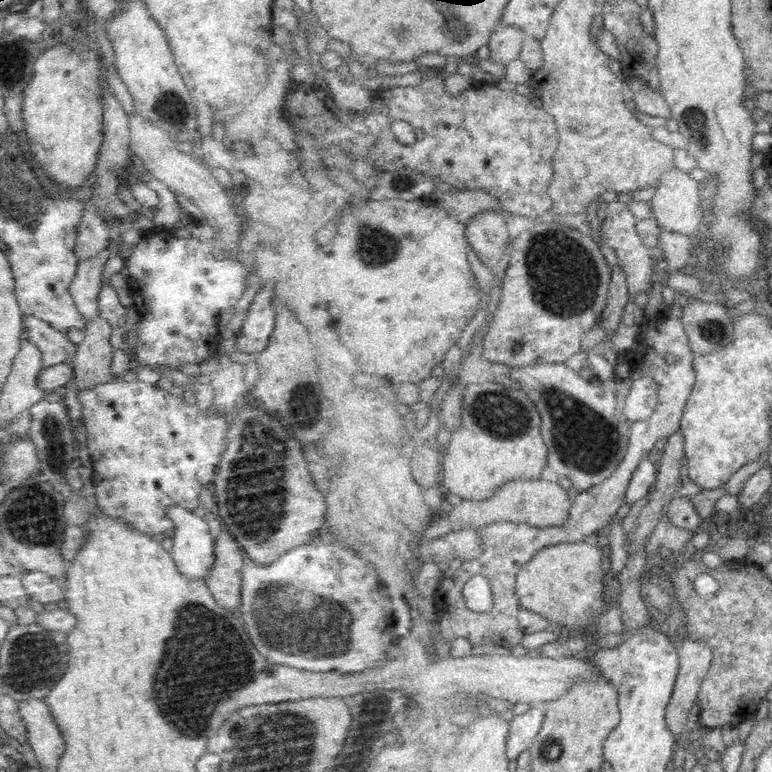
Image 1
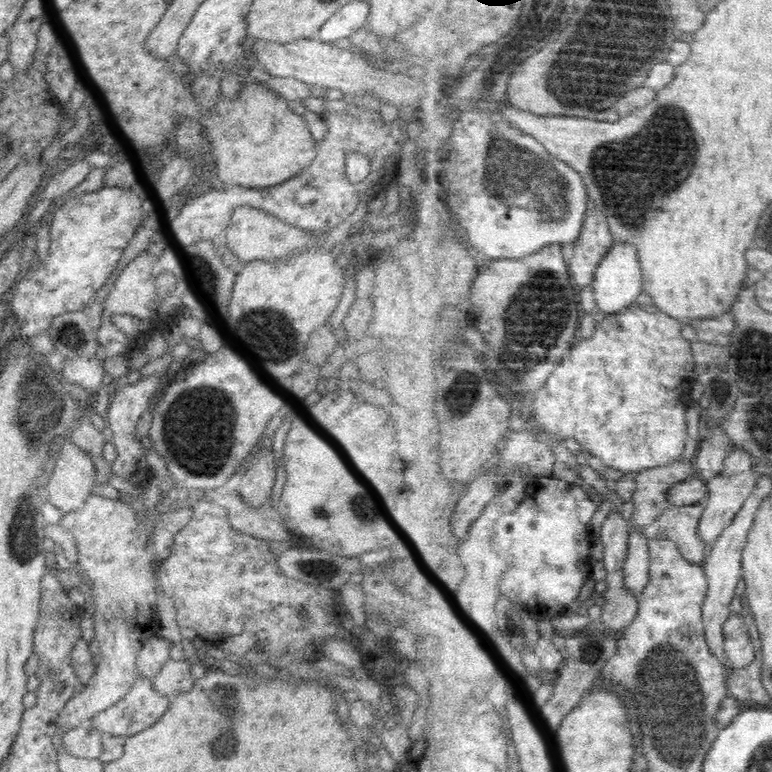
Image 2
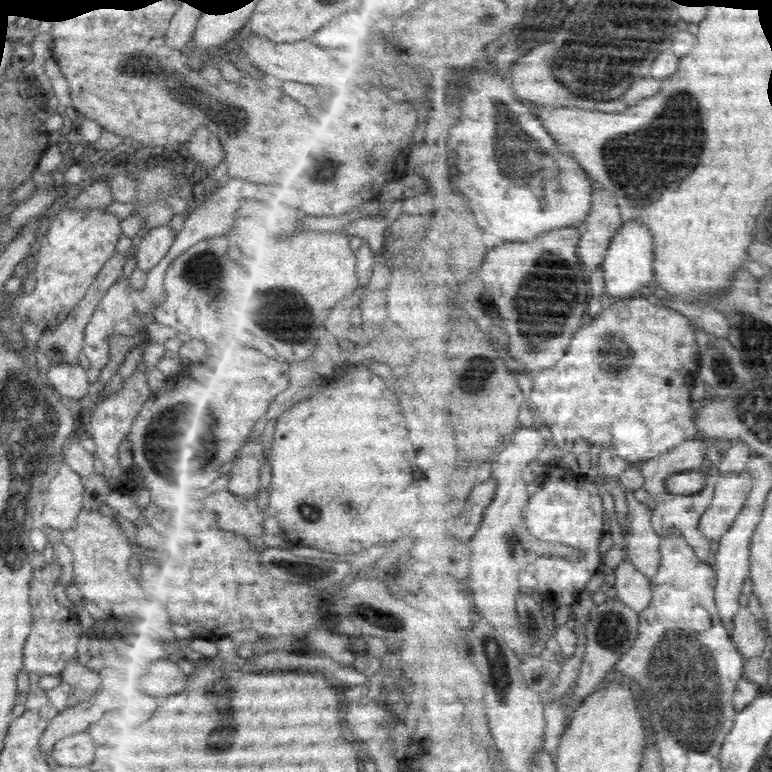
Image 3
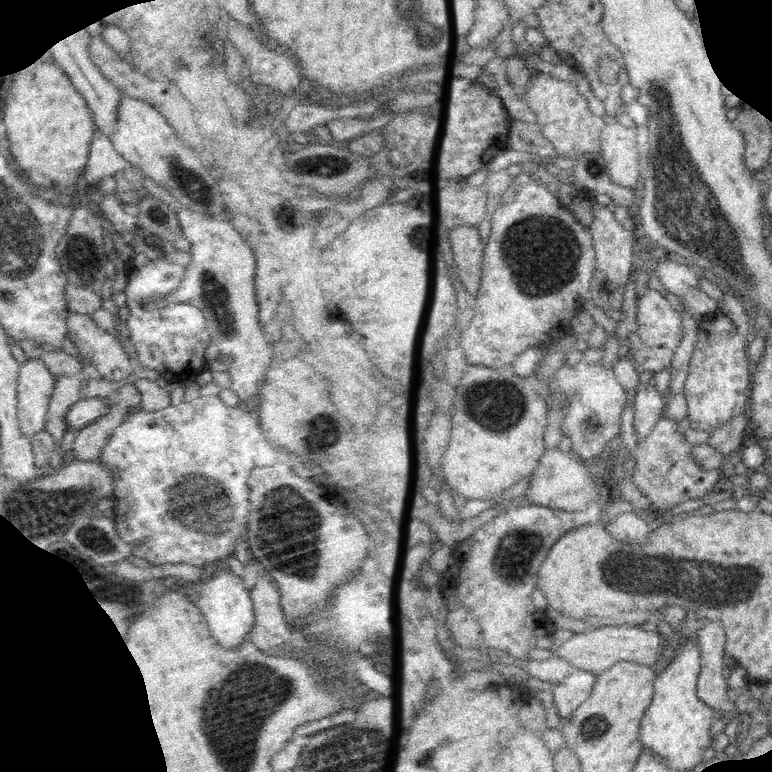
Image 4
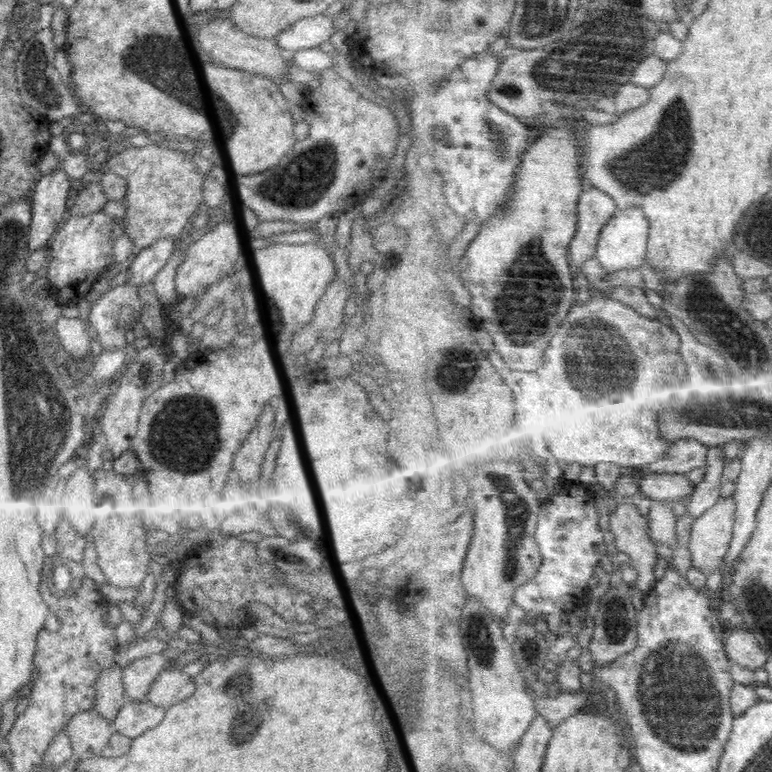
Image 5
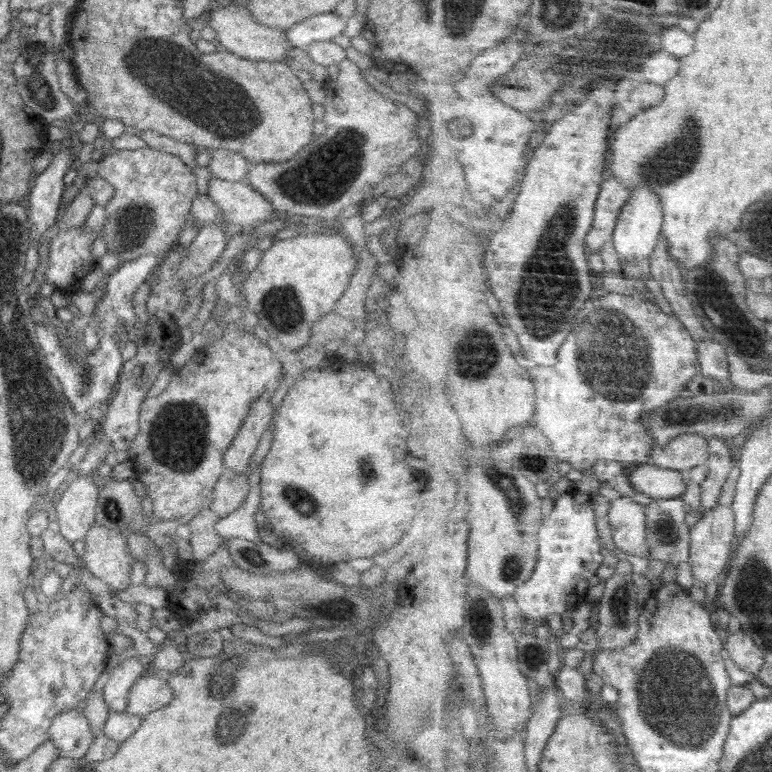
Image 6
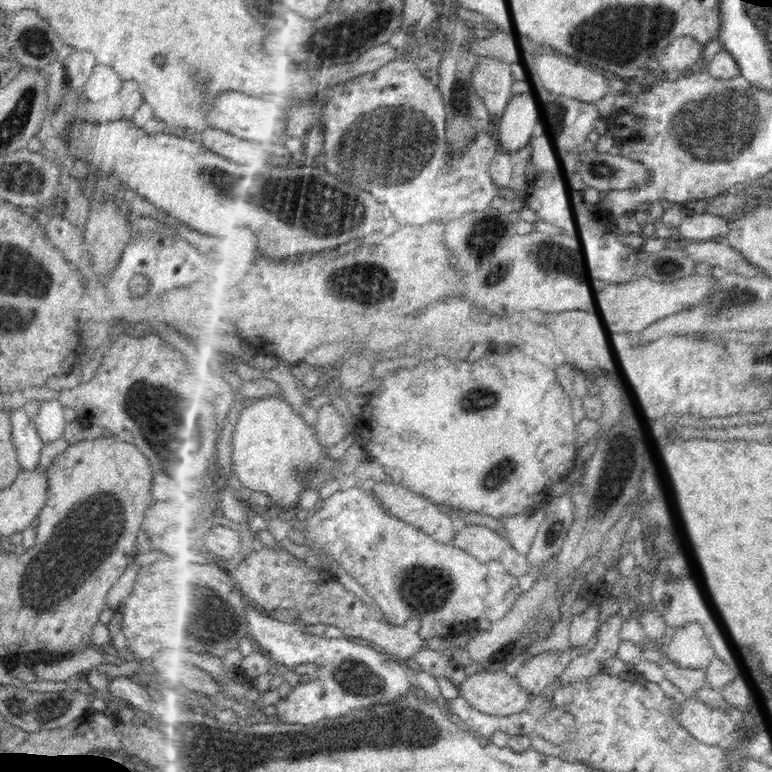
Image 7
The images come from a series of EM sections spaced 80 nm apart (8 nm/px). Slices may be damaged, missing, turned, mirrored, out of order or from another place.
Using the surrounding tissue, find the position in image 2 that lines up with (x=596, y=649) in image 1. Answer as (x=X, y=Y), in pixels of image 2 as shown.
(x=255, y=77)

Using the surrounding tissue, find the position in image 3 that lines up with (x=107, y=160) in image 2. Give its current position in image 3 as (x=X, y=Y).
(x=88, y=177)

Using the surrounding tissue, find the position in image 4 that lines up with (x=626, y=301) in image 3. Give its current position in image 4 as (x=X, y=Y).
(x=210, y=556)

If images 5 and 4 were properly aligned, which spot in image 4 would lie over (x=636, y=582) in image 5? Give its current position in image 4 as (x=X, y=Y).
(x=81, y=311)

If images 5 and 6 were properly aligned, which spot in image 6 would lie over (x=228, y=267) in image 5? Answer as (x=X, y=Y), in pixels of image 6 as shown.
(x=217, y=272)

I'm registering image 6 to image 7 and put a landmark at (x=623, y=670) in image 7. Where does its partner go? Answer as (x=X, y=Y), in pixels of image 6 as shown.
(x=115, y=638)

